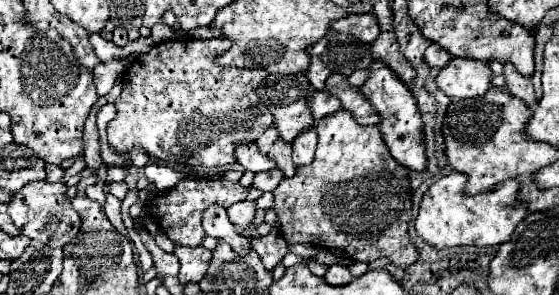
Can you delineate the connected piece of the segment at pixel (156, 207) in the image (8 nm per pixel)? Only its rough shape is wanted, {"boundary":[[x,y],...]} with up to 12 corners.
{"boundary":[[180,180],[146,202],[178,246],[200,246],[202,210],[246,200],[240,182]]}

